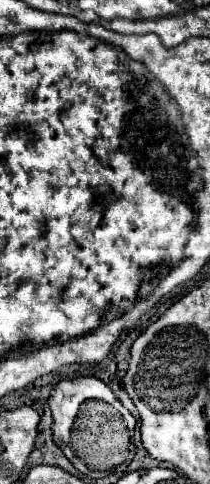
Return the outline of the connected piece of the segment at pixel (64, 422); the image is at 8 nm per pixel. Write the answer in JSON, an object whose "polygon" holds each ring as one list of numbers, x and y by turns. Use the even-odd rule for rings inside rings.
{"polygon":[[76,377,76,379,62,379,60,383,54,385,48,405,54,417,54,443,62,449,62,453,68,459,74,459,74,451,70,451,70,427,74,427,74,419,78,419,78,411,82,407,82,403,90,401,90,399,102,399,102,403,110,403,110,407,118,407,118,411,122,411,122,419,126,419,126,427,130,427,130,431,136,429,136,419,122,407,122,403,116,399,116,395,112,393,112,389,108,385,104,385,100,379,96,377]]}

